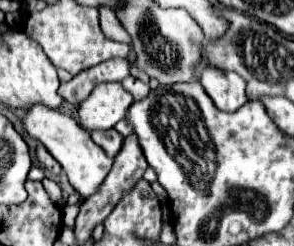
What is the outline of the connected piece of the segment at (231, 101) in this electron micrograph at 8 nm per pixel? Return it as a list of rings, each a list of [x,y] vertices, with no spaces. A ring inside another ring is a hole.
[[[203,69],[199,83],[221,111],[237,111],[245,101],[245,81],[233,71]]]

